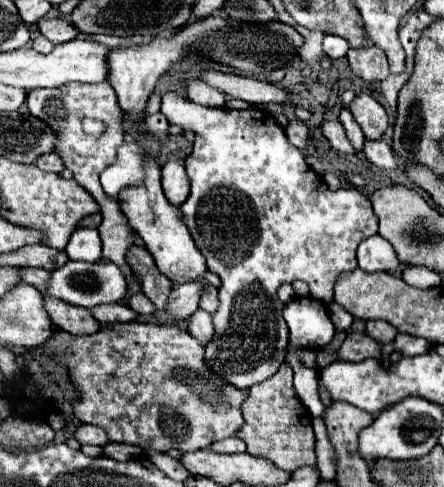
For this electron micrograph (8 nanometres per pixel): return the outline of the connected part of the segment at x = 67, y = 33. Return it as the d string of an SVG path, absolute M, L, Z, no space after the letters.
M51 19L51 21L39 21L39 31L41 35L45 35L53 45L59 45L59 43L67 43L67 41L73 41L79 31L65 19Z

